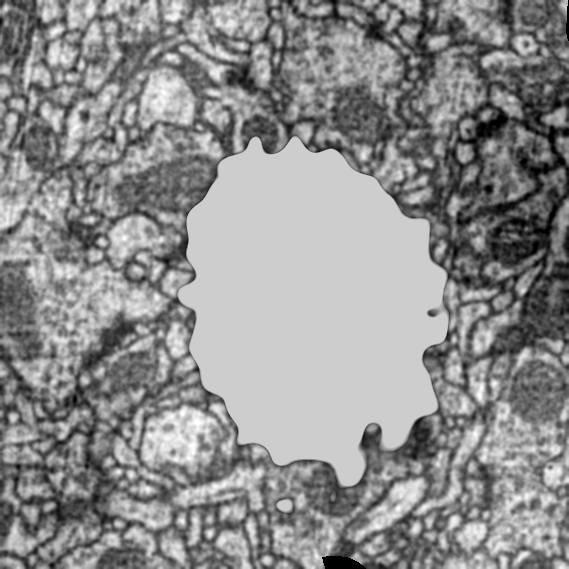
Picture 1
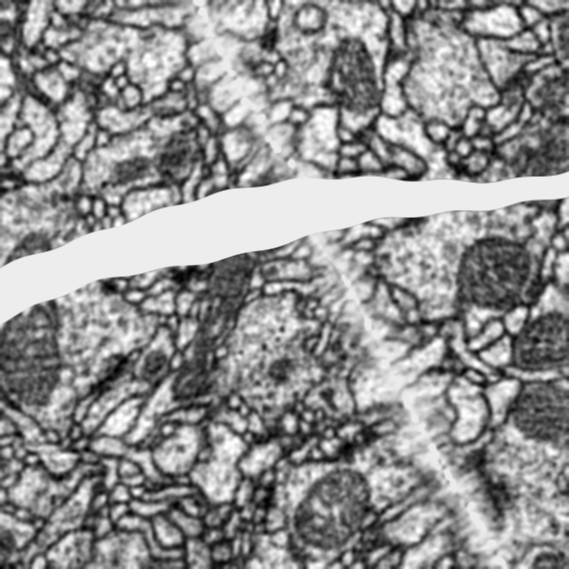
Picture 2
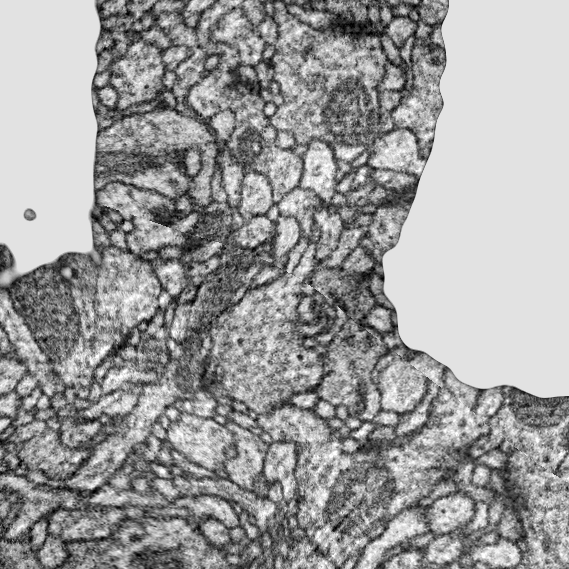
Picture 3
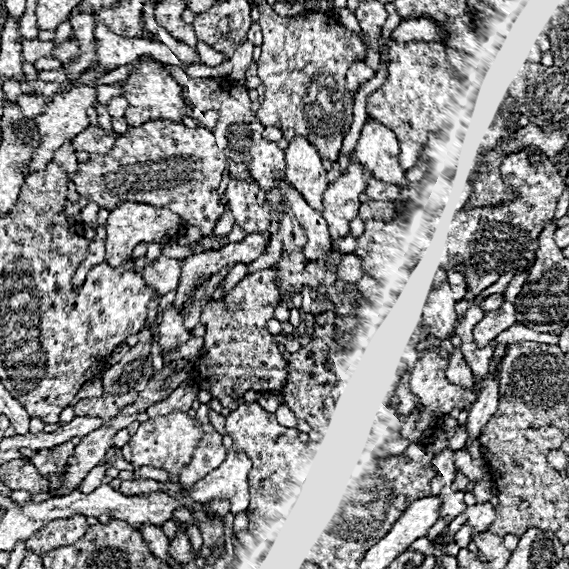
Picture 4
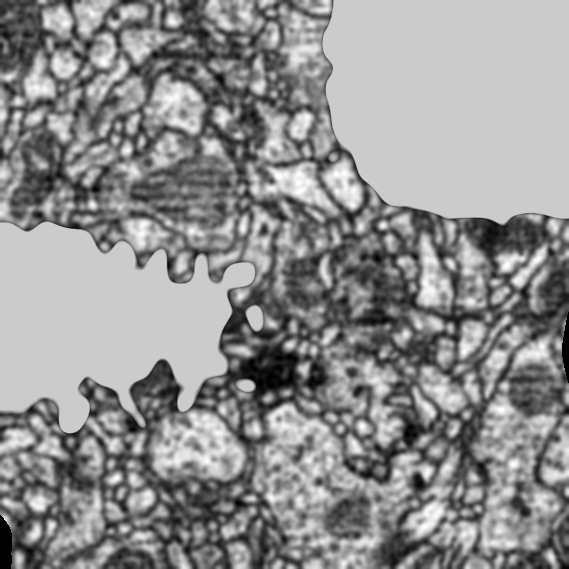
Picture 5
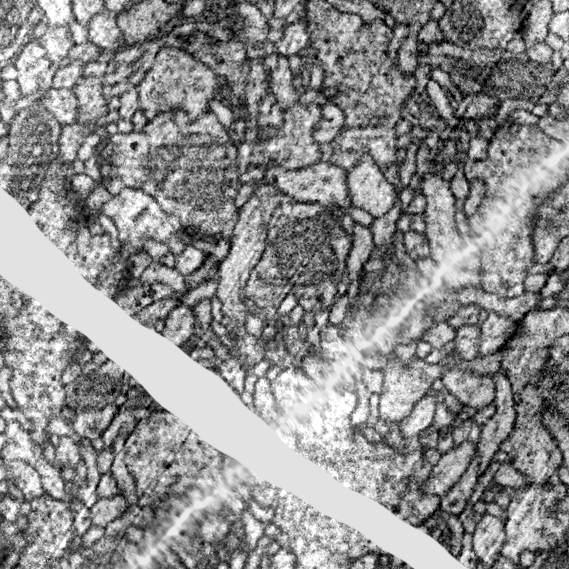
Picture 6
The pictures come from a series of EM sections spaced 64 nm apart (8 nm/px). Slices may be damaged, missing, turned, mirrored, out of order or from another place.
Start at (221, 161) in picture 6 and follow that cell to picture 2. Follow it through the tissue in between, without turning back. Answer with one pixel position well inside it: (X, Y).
(128, 161)

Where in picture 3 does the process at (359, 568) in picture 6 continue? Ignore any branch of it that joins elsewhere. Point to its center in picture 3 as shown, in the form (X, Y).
(403, 564)

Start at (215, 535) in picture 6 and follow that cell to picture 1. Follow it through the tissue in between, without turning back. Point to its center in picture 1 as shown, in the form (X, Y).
(232, 513)

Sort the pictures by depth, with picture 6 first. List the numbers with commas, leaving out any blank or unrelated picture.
6, 5, 1, 4, 3, 2

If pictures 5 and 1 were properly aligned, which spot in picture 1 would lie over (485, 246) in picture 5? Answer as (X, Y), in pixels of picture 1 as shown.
(490, 250)

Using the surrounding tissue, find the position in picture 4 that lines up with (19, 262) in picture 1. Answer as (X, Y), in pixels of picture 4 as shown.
(19, 266)

